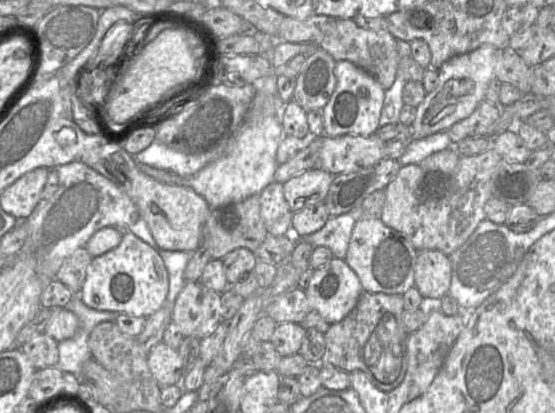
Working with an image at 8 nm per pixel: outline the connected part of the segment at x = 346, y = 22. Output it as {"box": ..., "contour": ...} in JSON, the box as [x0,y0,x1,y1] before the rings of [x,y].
{"box":[319,19,400,90],"contour":[[[333,19],[320,41],[319,48],[328,52],[336,61],[350,61],[364,69],[377,79],[384,90],[387,90],[396,79],[400,62],[396,41],[397,39],[387,30],[366,30],[352,19]]]}

